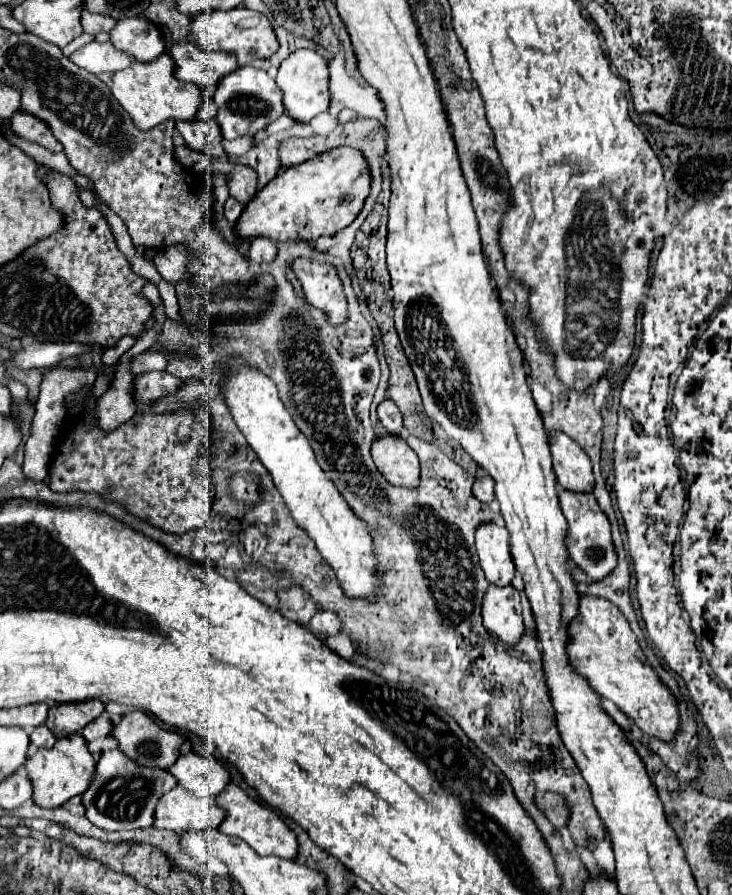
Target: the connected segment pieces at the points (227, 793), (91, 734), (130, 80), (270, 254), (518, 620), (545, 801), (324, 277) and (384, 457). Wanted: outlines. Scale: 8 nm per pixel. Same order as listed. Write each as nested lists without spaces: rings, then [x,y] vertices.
[[[230,784],[218,798],[216,798],[218,806],[224,808],[228,812],[226,820],[220,826],[220,832],[228,834],[228,836],[236,836],[242,838],[248,846],[252,846],[258,854],[262,856],[278,856],[278,858],[286,858],[286,860],[294,860],[298,854],[298,840],[296,834],[288,828],[288,824],[270,808],[264,806],[260,802],[256,802],[254,798],[250,798],[242,788],[238,788],[236,784]]]
[[[98,716],[96,720],[92,720],[84,730],[82,730],[82,736],[92,742],[96,738],[102,738],[102,736],[108,736],[108,732],[112,732],[112,722],[108,720],[108,716]]]
[[[166,52],[152,62],[132,62],[130,68],[116,72],[110,88],[114,98],[142,130],[150,130],[166,120],[194,120],[202,102],[200,88],[196,84],[186,84],[174,76],[174,60]]]
[[[258,236],[250,240],[250,260],[254,262],[272,262],[276,256],[276,246],[270,238]]]
[[[490,584],[482,602],[484,626],[500,642],[514,646],[524,636],[520,594],[514,588],[494,588]]]
[[[546,792],[546,794],[536,794],[536,806],[546,814],[546,818],[556,826],[562,828],[566,826],[568,818],[570,818],[570,806],[566,804],[566,800],[554,794],[554,792]]]
[[[294,258],[292,270],[302,282],[308,302],[322,310],[332,326],[340,326],[348,318],[348,306],[336,268],[330,262]]]
[[[394,436],[376,440],[372,446],[372,460],[378,472],[392,486],[416,488],[420,484],[418,456],[406,440],[394,440]]]

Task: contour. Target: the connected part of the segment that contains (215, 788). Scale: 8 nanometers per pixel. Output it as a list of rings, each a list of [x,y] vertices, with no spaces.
[[[186,754],[180,756],[168,770],[182,788],[196,796],[218,796],[230,784],[230,772],[218,758]]]

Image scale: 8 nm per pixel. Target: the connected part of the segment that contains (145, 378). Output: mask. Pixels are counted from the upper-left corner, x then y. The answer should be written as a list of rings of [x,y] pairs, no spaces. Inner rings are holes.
[[[150,372],[134,378],[138,402],[152,402],[170,392],[176,392],[180,386],[182,386],[182,380],[174,378],[168,372]]]

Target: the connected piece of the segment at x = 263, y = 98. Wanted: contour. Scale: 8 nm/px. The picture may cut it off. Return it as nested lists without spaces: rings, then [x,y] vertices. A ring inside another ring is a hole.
[[[242,66],[242,68],[238,68],[238,72],[224,76],[222,82],[218,84],[214,102],[218,106],[216,120],[218,120],[226,140],[234,140],[238,136],[254,138],[260,130],[264,130],[276,118],[286,114],[286,108],[282,104],[282,92],[276,86],[274,78],[270,78],[264,70],[256,70],[250,66]]]

